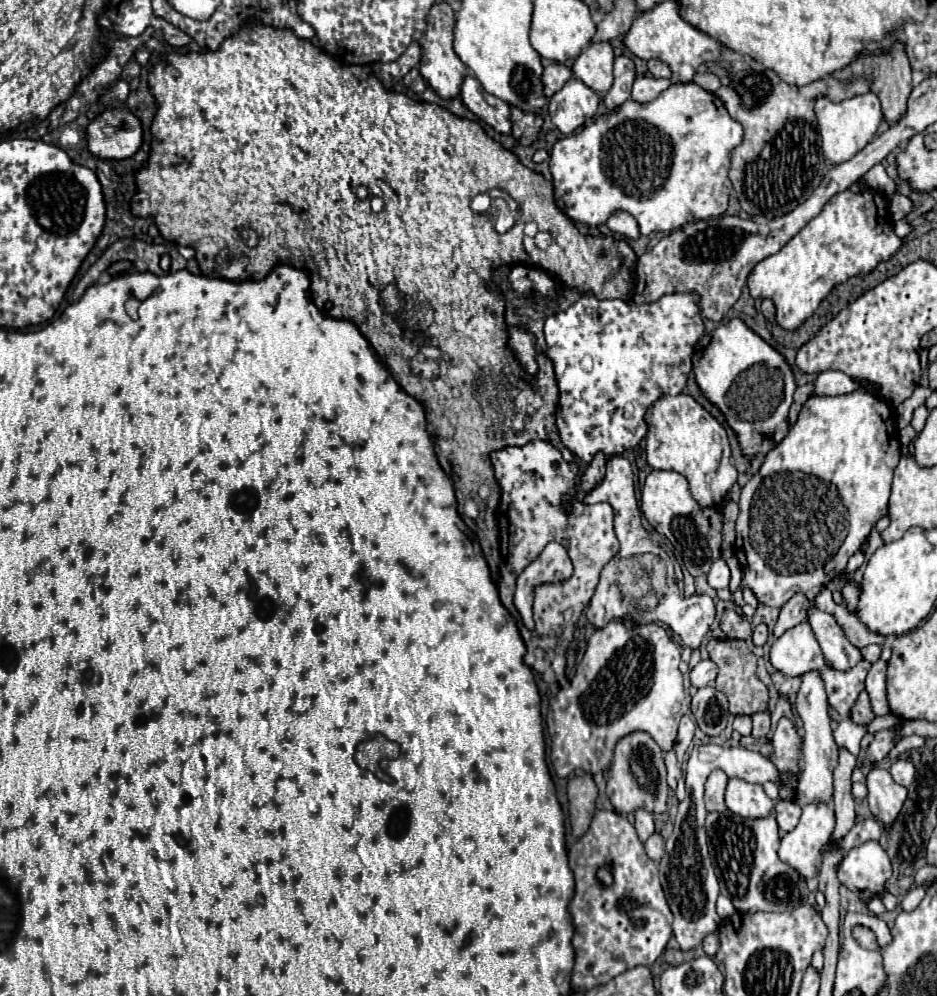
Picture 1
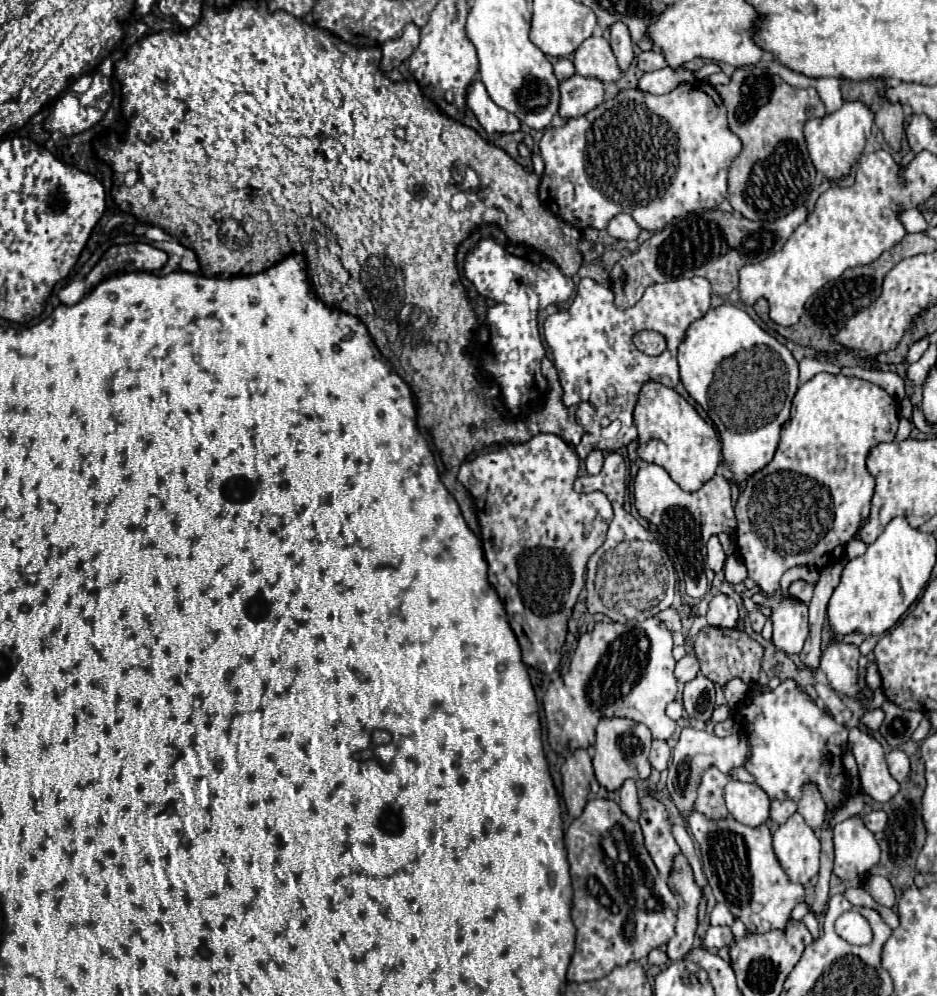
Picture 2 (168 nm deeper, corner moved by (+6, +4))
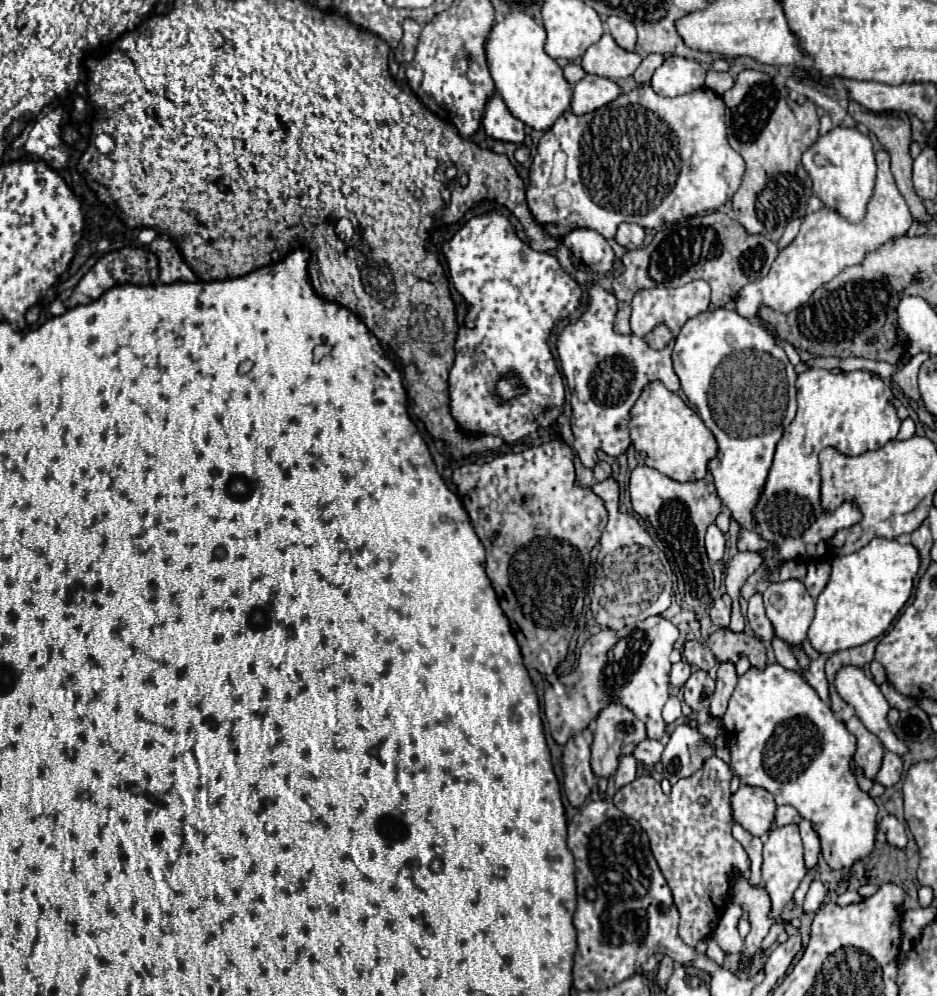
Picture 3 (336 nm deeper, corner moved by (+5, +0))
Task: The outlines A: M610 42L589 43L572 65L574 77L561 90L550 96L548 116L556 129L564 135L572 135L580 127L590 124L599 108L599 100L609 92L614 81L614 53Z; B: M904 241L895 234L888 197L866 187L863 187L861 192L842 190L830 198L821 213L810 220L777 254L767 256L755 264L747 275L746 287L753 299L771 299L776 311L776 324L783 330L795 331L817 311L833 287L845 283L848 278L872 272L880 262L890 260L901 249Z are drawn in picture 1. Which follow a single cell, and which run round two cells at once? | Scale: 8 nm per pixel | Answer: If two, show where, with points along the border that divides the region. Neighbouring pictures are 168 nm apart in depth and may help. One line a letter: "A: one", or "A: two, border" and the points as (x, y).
A: two, border (574, 77), (583, 81), (600, 96)
B: one

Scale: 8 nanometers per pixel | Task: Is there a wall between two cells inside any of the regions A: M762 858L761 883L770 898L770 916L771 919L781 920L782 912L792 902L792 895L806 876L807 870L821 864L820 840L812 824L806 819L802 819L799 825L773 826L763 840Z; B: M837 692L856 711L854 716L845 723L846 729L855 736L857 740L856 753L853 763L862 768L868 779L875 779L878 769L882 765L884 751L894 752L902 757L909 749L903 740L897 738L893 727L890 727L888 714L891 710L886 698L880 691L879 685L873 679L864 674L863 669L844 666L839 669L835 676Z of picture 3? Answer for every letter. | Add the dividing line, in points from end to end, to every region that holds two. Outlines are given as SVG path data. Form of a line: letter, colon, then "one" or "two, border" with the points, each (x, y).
A: two, border (799, 825), (798, 832), (803, 848), (803, 862), (807, 869)
B: two, border (855, 714), (881, 741), (885, 750)

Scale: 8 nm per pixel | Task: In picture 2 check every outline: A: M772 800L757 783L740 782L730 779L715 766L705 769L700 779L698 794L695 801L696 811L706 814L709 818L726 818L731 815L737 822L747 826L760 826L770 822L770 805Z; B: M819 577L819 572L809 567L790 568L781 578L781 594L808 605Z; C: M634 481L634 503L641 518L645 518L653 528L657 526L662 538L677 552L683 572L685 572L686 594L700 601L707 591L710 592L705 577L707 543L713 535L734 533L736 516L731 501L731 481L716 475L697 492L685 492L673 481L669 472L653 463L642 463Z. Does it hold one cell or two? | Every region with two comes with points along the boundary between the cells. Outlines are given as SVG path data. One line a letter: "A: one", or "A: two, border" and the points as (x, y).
A: two, border (730, 779), (723, 788), (723, 798), (728, 814)
B: two, border (813, 586), (806, 581), (796, 580), (788, 586), (785, 593)
C: one

